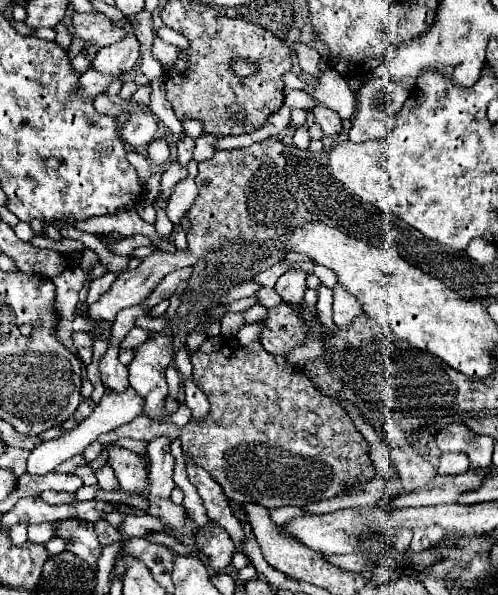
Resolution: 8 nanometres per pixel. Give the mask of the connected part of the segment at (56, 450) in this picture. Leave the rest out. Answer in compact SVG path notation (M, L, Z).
M129 387L129 389L123 391L123 393L107 393L107 389L105 389L103 399L99 401L99 405L95 405L93 413L91 413L87 419L83 419L79 425L75 425L75 429L63 431L61 437L43 441L41 445L37 445L37 447L31 451L31 455L29 455L29 459L27 459L27 469L25 469L25 471L27 471L29 475L47 475L47 473L51 473L57 465L65 463L67 459L71 459L71 457L75 457L75 455L81 455L87 445L91 445L93 441L97 441L99 435L109 433L109 431L117 429L119 425L125 425L125 423L133 421L141 411L143 411L143 401L139 401L139 397L135 397L135 389Z

